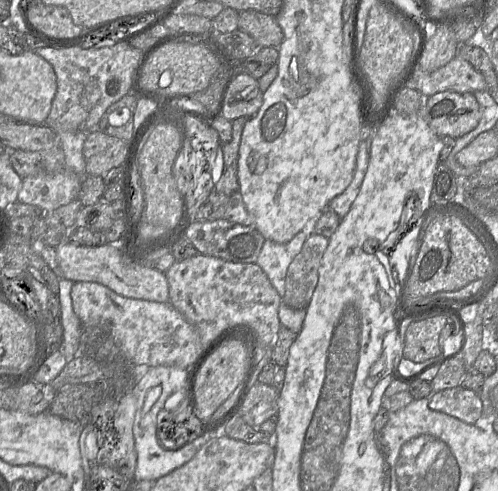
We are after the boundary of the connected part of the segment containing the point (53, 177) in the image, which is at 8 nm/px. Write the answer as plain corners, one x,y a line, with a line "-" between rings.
67,169
58,174
28,176
22,179
17,202
54,211
78,199
81,177

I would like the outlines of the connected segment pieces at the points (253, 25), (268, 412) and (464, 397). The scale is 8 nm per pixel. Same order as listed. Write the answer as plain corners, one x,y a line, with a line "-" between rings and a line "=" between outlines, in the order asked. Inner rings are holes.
254,10
238,11
238,29
250,35
259,47
279,47
283,31
276,17
=
257,382
244,398
239,414
243,420
260,430
260,425
278,412
278,393
272,385
=
458,386
433,391
429,408
453,416
465,423
475,424
482,415
482,401
478,392

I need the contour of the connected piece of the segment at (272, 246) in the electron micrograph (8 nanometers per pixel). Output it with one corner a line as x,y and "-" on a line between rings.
309,229
302,230
289,242
284,244
265,240
262,246
256,263
265,272
281,298
286,292
286,274
288,267
301,251
310,233
312,232

